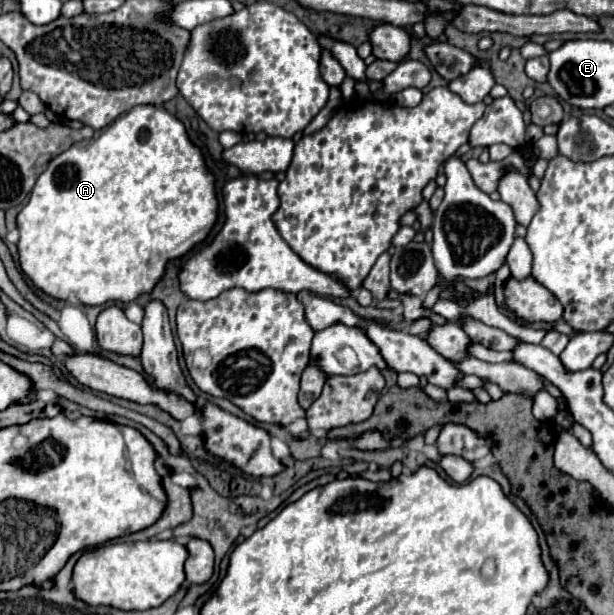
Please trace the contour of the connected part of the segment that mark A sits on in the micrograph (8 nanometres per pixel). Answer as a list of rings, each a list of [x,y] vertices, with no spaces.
[[[138,105],[138,107],[130,109],[128,113],[120,115],[108,127],[94,131],[90,145],[86,139],[80,143],[74,143],[68,151],[60,153],[58,157],[54,157],[48,163],[46,171],[38,177],[28,203],[16,217],[16,225],[20,231],[20,241],[18,241],[20,269],[30,277],[30,281],[40,291],[44,291],[46,295],[50,295],[58,301],[78,299],[82,305],[104,305],[108,301],[130,303],[130,301],[136,301],[140,295],[152,293],[156,283],[164,277],[164,269],[166,269],[168,261],[174,261],[174,259],[186,255],[192,247],[196,247],[210,235],[212,227],[218,221],[218,199],[216,199],[216,187],[214,187],[216,181],[214,181],[212,171],[206,167],[202,151],[190,141],[190,137],[184,129],[186,129],[184,123],[180,119],[176,119],[174,115],[170,115],[166,109],[154,107],[154,105]]]

